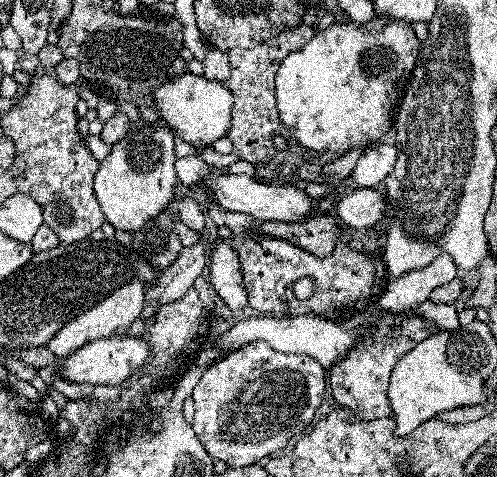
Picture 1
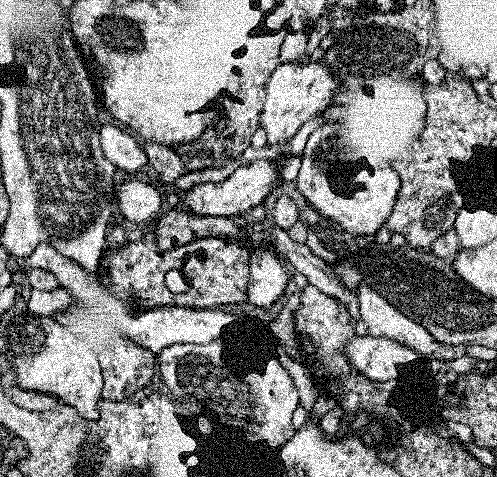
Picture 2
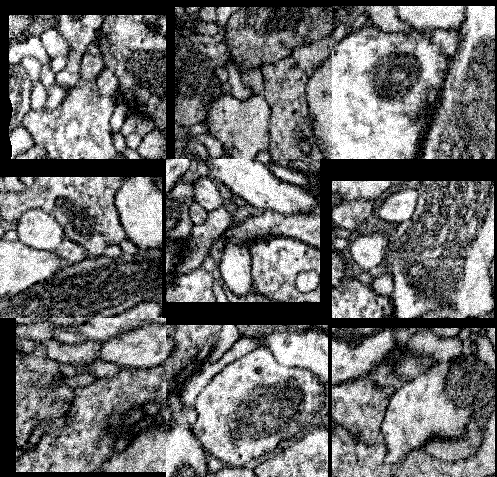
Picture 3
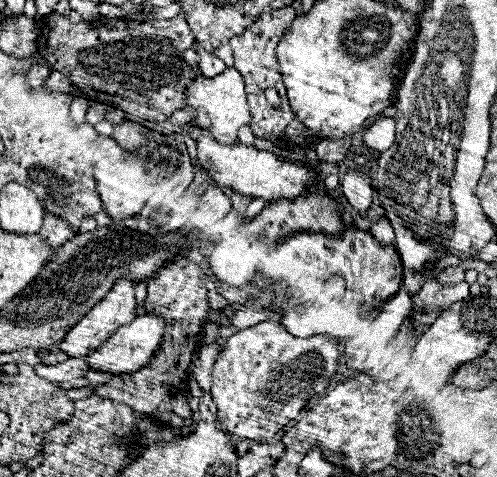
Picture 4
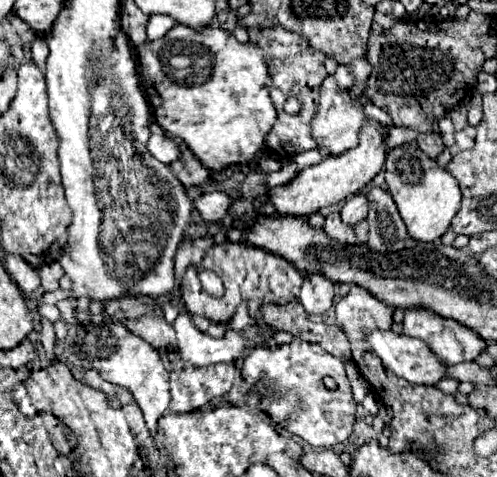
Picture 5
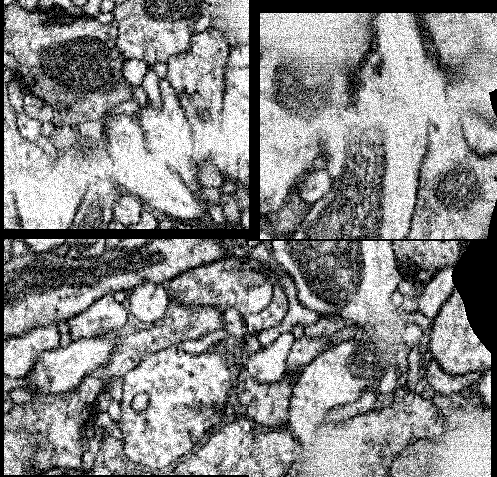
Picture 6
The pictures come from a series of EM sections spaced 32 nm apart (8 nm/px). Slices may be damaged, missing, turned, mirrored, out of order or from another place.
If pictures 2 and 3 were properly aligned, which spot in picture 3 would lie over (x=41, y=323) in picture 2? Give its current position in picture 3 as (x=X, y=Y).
(x=449, y=370)

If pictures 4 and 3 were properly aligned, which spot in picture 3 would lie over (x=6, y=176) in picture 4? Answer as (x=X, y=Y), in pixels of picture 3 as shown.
(x=32, y=202)

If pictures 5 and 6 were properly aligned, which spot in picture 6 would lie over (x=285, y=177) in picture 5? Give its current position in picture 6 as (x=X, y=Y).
(x=199, y=188)

